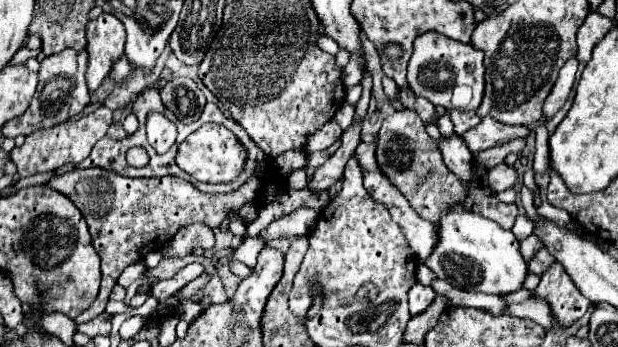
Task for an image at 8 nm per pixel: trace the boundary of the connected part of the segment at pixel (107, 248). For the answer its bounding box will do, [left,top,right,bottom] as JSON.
[47,170,261,324]

